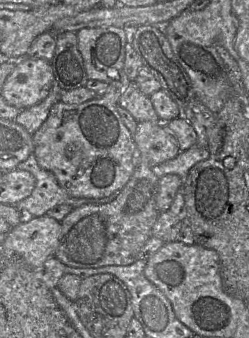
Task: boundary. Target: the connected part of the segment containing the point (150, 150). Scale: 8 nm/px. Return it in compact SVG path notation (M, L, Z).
M138 122L133 139L138 162L145 162L150 166L174 159L181 152L175 136L162 122Z

